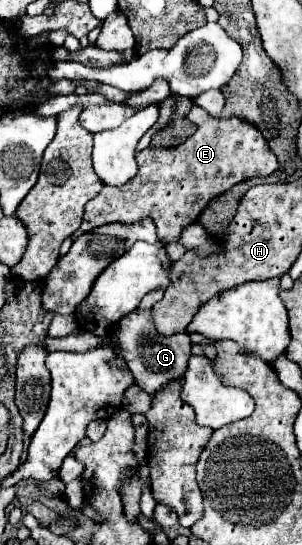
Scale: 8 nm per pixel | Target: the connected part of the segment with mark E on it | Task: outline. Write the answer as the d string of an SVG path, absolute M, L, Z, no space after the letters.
M193 106L189 120L197 124L197 132L175 148L145 148L135 154L139 172L123 186L105 186L87 206L81 228L73 240L97 226L109 222L135 224L151 218L157 226L157 238L163 244L179 242L183 228L193 224L207 204L231 186L247 178L267 178L279 170L275 154L269 150L265 138L239 118L213 118L207 110Z

